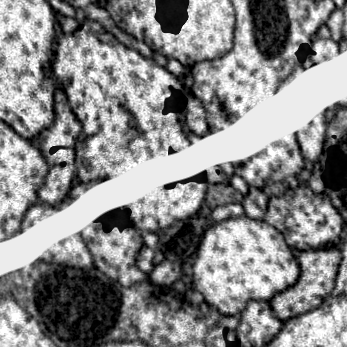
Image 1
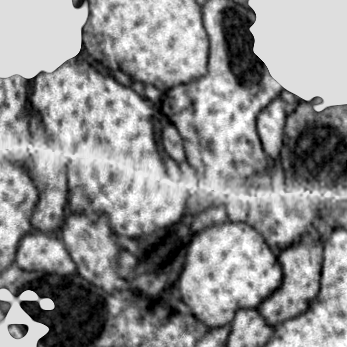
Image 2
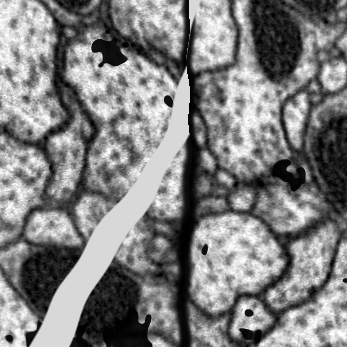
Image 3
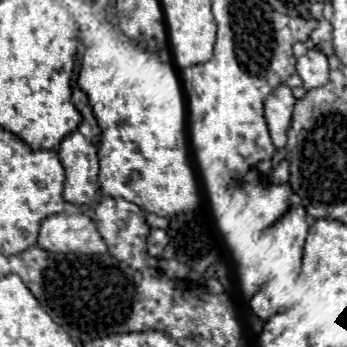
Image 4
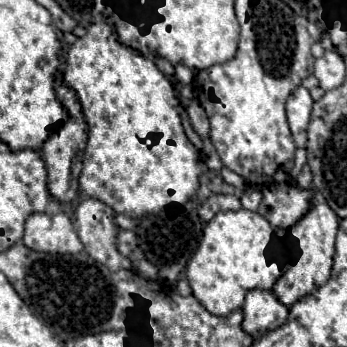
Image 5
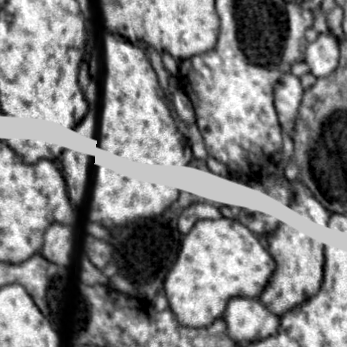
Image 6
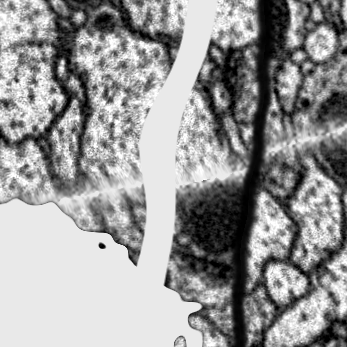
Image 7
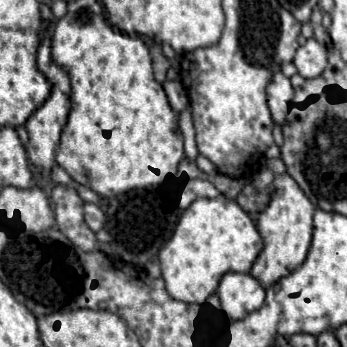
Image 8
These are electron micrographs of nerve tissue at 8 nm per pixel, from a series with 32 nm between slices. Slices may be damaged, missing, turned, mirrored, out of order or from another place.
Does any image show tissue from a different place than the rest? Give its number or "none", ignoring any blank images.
none

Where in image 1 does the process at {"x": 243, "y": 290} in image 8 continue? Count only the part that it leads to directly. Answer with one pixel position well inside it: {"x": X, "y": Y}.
{"x": 258, "y": 326}

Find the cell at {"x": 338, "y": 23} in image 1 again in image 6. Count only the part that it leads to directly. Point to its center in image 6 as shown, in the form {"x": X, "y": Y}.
{"x": 335, "y": 19}

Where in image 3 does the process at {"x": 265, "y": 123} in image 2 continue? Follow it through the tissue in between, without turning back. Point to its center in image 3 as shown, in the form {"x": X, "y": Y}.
{"x": 295, "y": 112}

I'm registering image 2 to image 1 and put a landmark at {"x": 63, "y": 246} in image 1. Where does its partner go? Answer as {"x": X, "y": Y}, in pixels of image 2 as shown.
{"x": 46, "y": 255}

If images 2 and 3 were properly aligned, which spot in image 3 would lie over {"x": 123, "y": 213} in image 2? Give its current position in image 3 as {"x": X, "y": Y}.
{"x": 161, "y": 198}

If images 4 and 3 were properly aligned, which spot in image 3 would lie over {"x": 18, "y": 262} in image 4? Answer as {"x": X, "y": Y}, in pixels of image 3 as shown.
{"x": 0, "y": 255}

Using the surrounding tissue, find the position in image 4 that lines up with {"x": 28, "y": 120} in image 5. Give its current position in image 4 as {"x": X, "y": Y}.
{"x": 46, "y": 122}

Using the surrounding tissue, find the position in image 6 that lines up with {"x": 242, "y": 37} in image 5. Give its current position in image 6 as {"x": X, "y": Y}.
{"x": 222, "y": 28}

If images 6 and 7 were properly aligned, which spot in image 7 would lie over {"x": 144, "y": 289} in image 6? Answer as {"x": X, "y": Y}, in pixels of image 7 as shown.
{"x": 221, "y": 254}

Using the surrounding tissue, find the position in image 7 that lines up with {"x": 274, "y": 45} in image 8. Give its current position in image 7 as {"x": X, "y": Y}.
{"x": 281, "y": 32}

